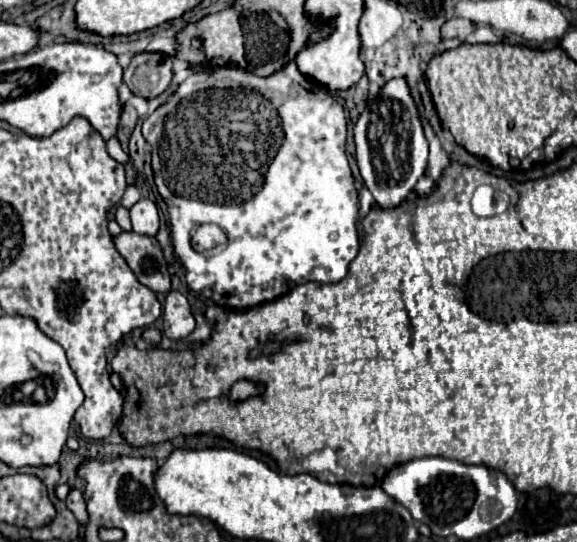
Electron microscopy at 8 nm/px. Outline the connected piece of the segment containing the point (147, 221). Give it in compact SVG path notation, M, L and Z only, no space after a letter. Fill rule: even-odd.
M148 198L138 200L132 208L130 208L130 218L132 218L132 230L146 234L146 236L156 236L158 232L158 210L154 206L154 202L150 202Z

